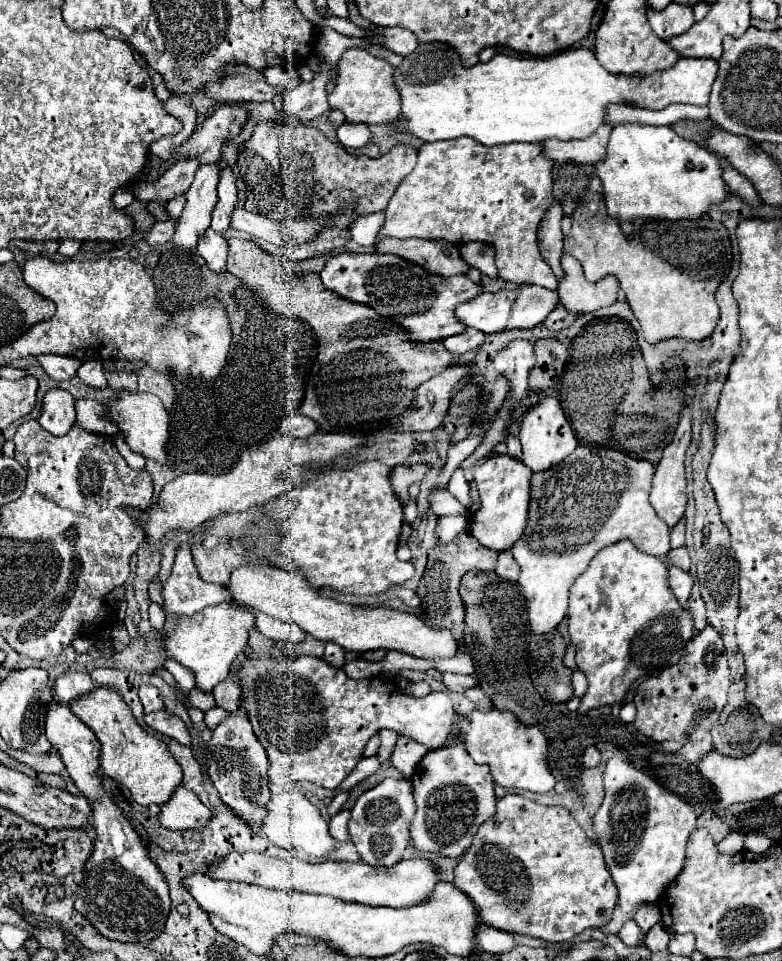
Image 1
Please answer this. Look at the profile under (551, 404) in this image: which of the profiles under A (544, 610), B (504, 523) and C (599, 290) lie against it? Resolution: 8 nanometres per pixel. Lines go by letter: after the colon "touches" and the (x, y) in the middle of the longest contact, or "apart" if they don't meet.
A: touches (558, 463)
B: touches (527, 466)
C: apart

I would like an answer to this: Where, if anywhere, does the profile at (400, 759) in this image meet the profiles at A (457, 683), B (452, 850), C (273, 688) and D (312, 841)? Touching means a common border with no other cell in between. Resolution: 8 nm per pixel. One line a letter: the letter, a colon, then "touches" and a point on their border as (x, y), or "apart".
A: apart
B: touches (418, 763)
C: touches (415, 741)
D: apart

